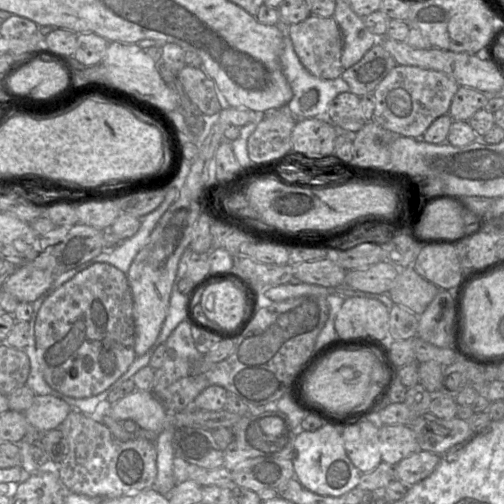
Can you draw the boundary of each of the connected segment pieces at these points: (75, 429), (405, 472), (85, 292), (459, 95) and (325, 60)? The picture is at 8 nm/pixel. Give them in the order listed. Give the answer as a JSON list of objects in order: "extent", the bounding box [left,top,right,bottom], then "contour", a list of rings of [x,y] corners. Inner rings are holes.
[{"extent":[59,410,157,498],"contour":[[[71,410],[59,429],[68,442],[68,453],[60,462],[59,477],[70,492],[88,497],[117,498],[137,494],[154,487],[157,476],[157,451],[154,442],[147,439],[120,441],[113,436],[104,423],[78,410]]]},{"extent":[394,449,440,486],"contour":[[[420,449],[394,466],[395,478],[412,486],[430,476],[439,462],[440,455]]]},{"extent":[35,262,136,398],"contour":[[[104,262],[77,273],[41,305],[35,341],[41,373],[53,389],[74,398],[107,390],[136,359],[134,300],[126,273]]]},{"extent":[448,86,499,121],"contour":[[[460,86],[452,98],[448,114],[453,121],[468,121],[495,96],[499,96],[499,93],[483,93],[471,87]]]},{"extent":[288,14,343,79],"contour":[[[311,14],[304,21],[288,26],[288,36],[300,62],[312,75],[321,79],[336,79],[342,75],[343,34],[333,17]]]}]

